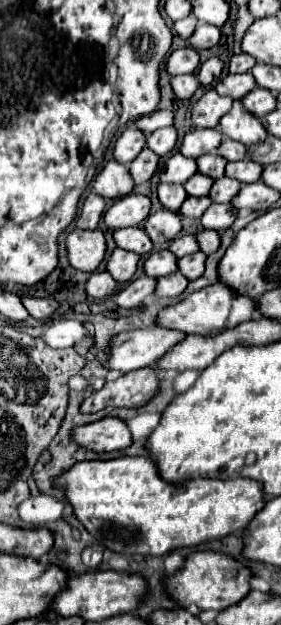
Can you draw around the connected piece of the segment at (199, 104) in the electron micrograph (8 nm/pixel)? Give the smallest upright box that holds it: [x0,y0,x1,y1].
[191,88,233,128]

